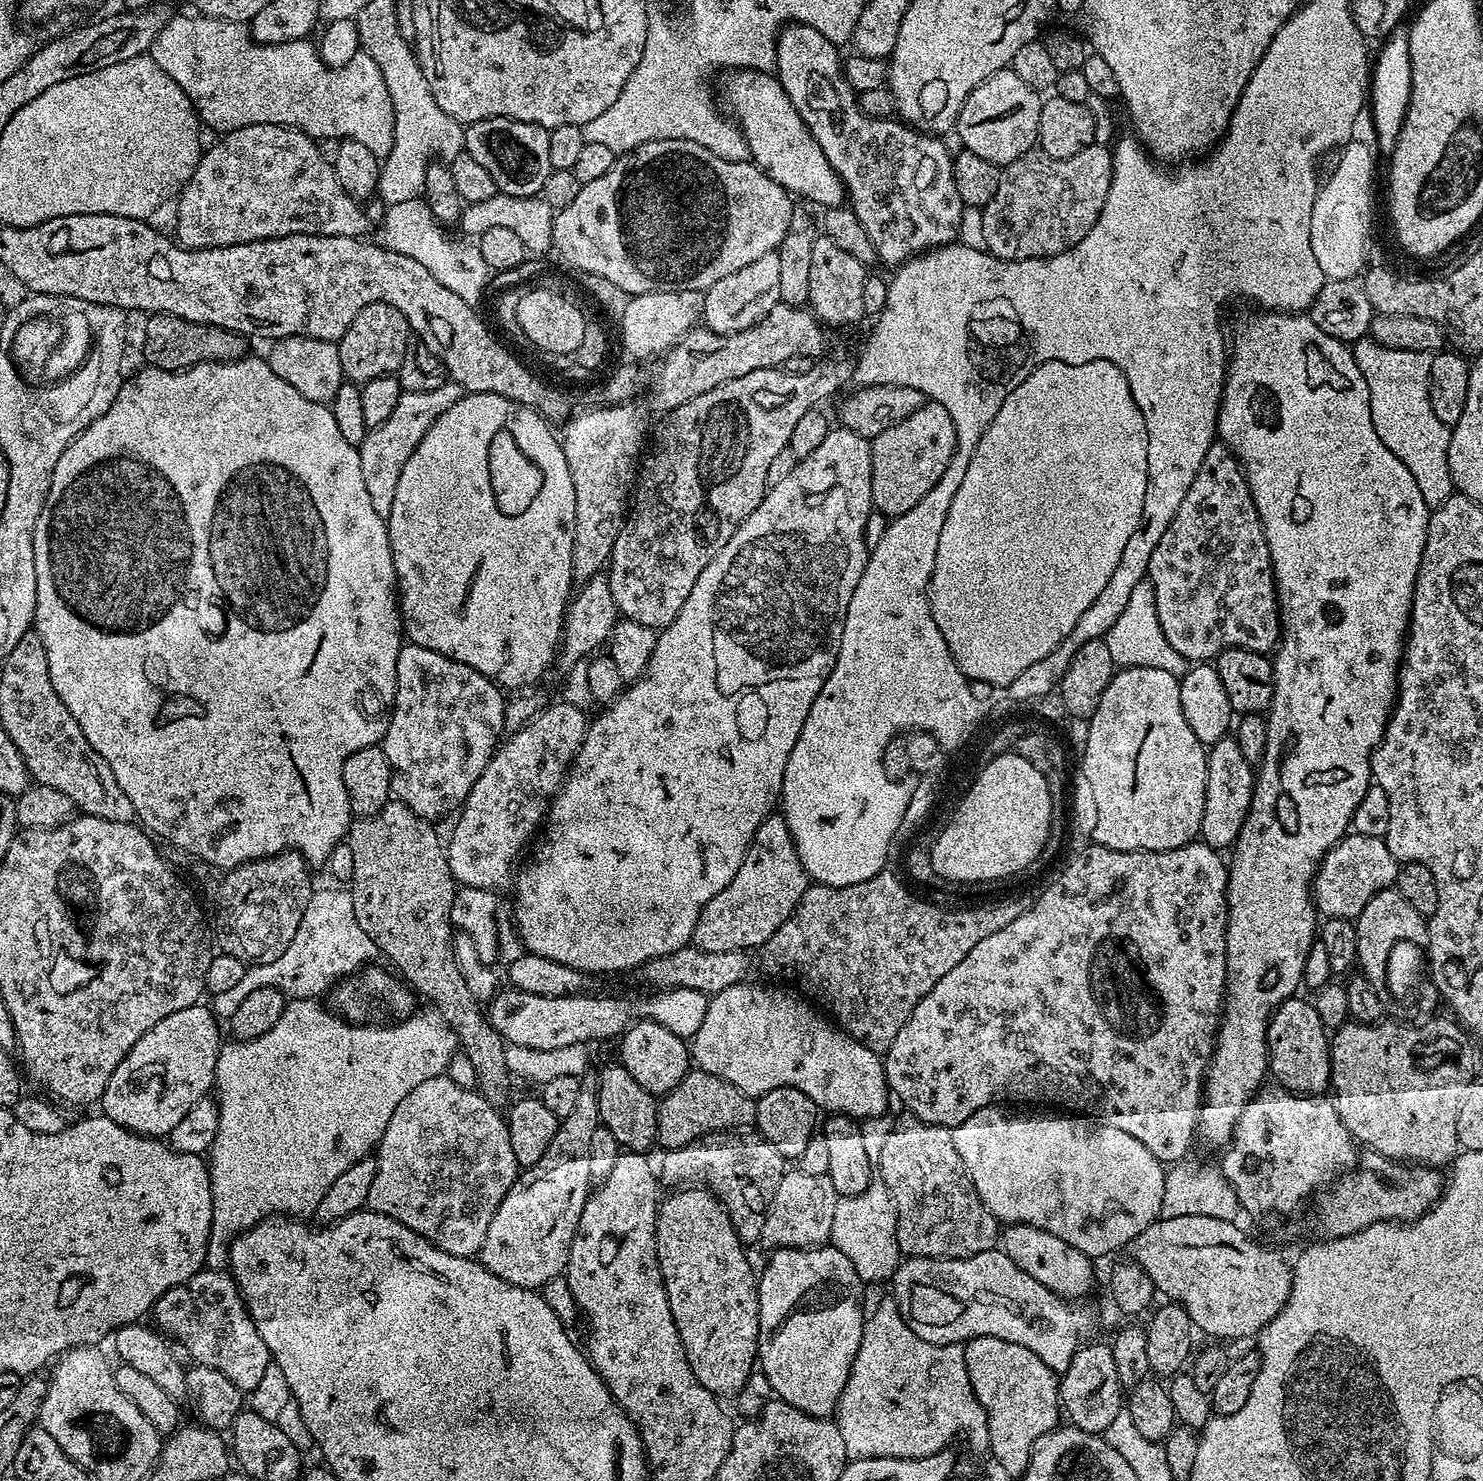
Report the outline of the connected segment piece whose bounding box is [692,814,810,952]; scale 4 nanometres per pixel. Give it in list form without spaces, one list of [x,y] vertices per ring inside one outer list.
[[[783,815],[766,817],[742,858],[742,866],[738,866],[738,874],[730,878],[730,886],[718,890],[718,894],[706,902],[702,914],[698,914],[692,944],[711,952],[759,949],[770,934],[774,934],[774,930],[794,914],[809,883],[810,877],[798,858],[794,838]]]

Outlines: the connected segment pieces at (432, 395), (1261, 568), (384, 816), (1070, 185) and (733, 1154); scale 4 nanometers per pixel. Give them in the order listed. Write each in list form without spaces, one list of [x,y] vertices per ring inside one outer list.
[[[441,382],[433,392],[401,391],[398,406],[390,413],[390,418],[382,422],[382,426],[369,428],[366,438],[358,447],[362,462],[362,482],[366,482],[366,491],[370,493],[370,503],[379,516],[387,518],[390,510],[394,510],[394,494],[398,490],[398,478],[402,478],[402,466],[410,462],[410,454],[422,442],[426,430],[445,412],[454,402],[458,402],[462,395],[460,385],[451,382]]]
[[[1213,442],[1210,450],[1206,450],[1206,458],[1202,458],[1202,466],[1198,466],[1198,474],[1194,474],[1194,482],[1190,482],[1190,490],[1186,490],[1186,498],[1182,498],[1182,506],[1170,518],[1170,526],[1166,526],[1166,534],[1158,538],[1158,546],[1154,546],[1154,554],[1150,554],[1146,579],[1154,586],[1154,606],[1158,610],[1158,626],[1162,626],[1162,634],[1166,634],[1166,642],[1182,654],[1189,662],[1212,662],[1221,652],[1228,648],[1245,648],[1251,652],[1268,654],[1280,643],[1280,604],[1276,601],[1276,580],[1272,577],[1272,559],[1266,546],[1266,536],[1258,518],[1258,512],[1248,490],[1236,455],[1225,444]]]
[[[395,798],[389,799],[388,804],[382,806],[378,814],[353,819],[352,825],[348,828],[346,842],[354,853],[354,874],[350,881],[354,918],[358,918],[358,926],[362,926],[366,938],[374,942],[377,953],[381,957],[389,956],[393,964],[391,967],[423,999],[425,996],[432,1003],[429,1005],[451,1026],[463,1055],[468,1056],[474,1066],[480,1095],[486,1098],[486,1102],[490,1102],[490,1106],[494,1106],[497,1110],[504,1110],[514,1100],[514,1095],[512,1096],[514,1080],[506,1064],[506,1042],[498,1034],[498,1030],[494,1030],[494,1026],[482,1011],[481,1005],[467,989],[462,971],[456,961],[451,907],[458,885],[448,865],[445,841],[442,836],[440,840],[439,834],[432,828],[435,827],[429,821],[414,814],[410,806],[406,806],[401,800]]]
[[[1103,144],[1086,146],[1074,158],[1050,158],[1050,154],[1033,150],[1022,154],[1014,162],[1003,165],[994,198],[982,209],[982,231],[986,249],[1000,260],[1041,260],[1070,250],[1098,222],[1106,194],[1110,194],[1112,181],[1112,150]]]
[[[752,1130],[711,1132],[692,1144],[665,1151],[663,1155],[664,1161],[658,1164],[658,1176],[665,1185],[684,1186],[689,1182],[703,1182],[719,1196],[724,1207],[728,1209],[730,1218],[734,1222],[734,1230],[740,1235],[740,1240],[745,1246],[752,1246],[756,1239],[759,1241],[763,1237],[768,1207],[774,1198],[774,1193],[778,1190],[778,1182],[782,1182],[786,1171],[784,1156],[778,1154],[777,1148],[770,1146],[770,1142],[766,1142],[763,1136]]]

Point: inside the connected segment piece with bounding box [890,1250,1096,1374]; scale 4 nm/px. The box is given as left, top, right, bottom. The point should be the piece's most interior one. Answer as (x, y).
(944, 1301)

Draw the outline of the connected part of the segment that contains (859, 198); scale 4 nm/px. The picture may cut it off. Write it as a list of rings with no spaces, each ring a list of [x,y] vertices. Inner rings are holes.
[[[789,22],[780,29],[780,36],[776,39],[774,75],[780,81],[782,90],[786,90],[790,102],[794,102],[794,110],[798,110],[802,122],[806,122],[810,134],[814,134],[814,142],[818,142],[818,146],[822,146],[822,154],[826,154],[826,162],[830,162],[830,166],[834,166],[838,178],[844,184],[847,203],[854,210],[854,214],[858,214],[858,222],[862,222],[862,227],[866,229],[866,234],[874,242],[877,261],[881,265],[884,263],[892,264],[891,266],[899,266],[905,264],[913,256],[919,256],[920,253],[934,248],[942,248],[945,244],[951,244],[957,239],[960,230],[960,216],[964,212],[965,206],[958,198],[958,190],[954,186],[954,174],[952,173],[953,153],[951,151],[948,152],[947,146],[940,141],[943,139],[939,135],[917,132],[915,128],[896,118],[880,119],[867,116],[860,109],[858,94],[850,86],[850,82],[844,79],[842,55],[840,56],[840,52],[841,49],[837,45],[831,44],[822,34],[818,34],[818,30],[814,30],[814,26]]]

